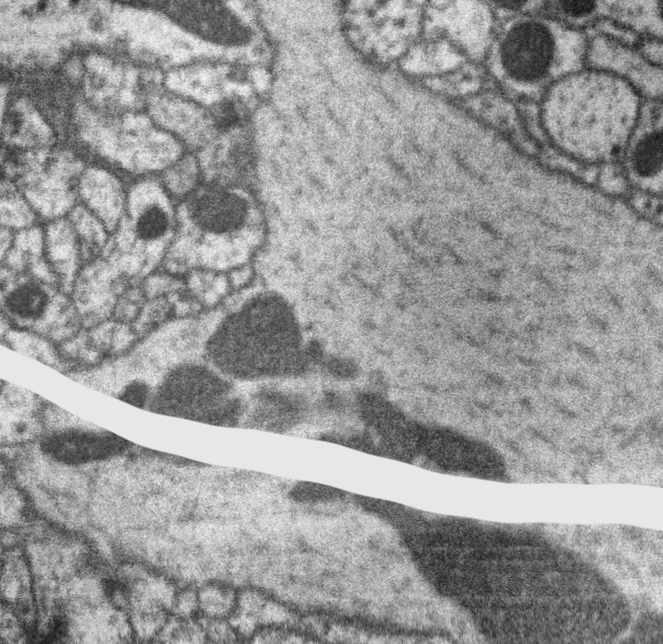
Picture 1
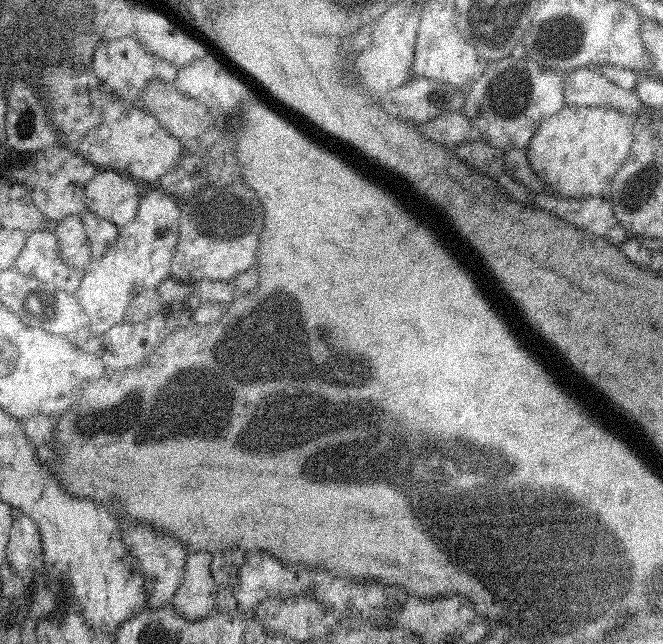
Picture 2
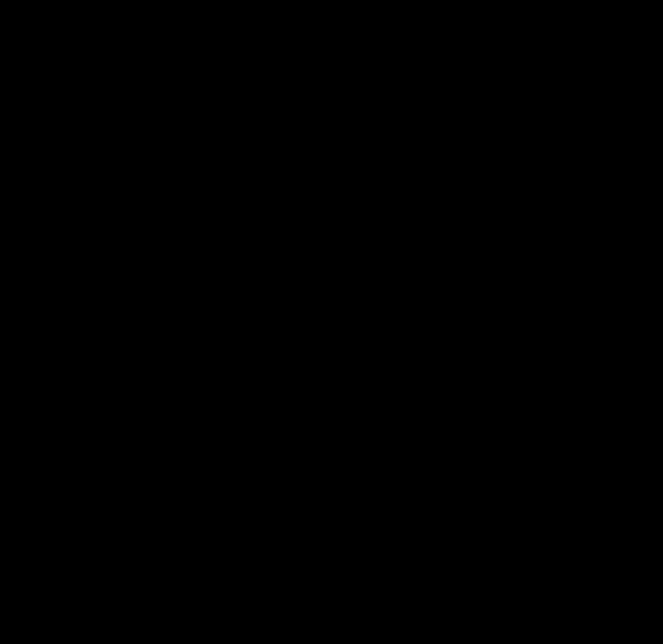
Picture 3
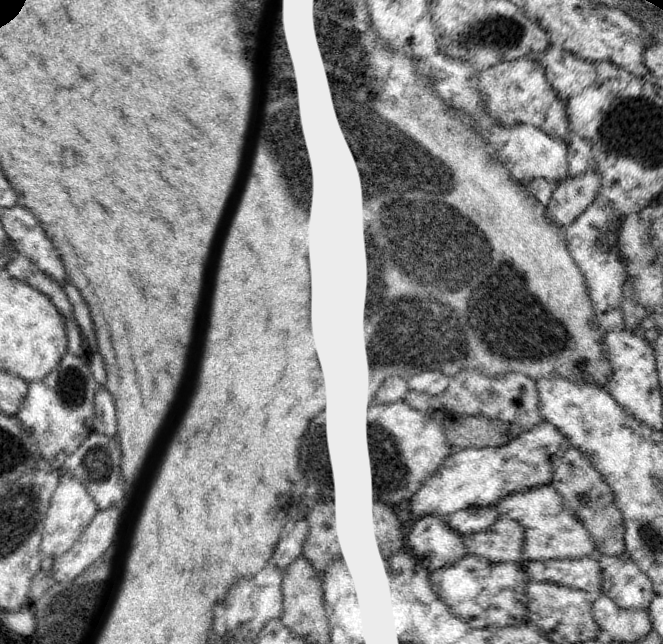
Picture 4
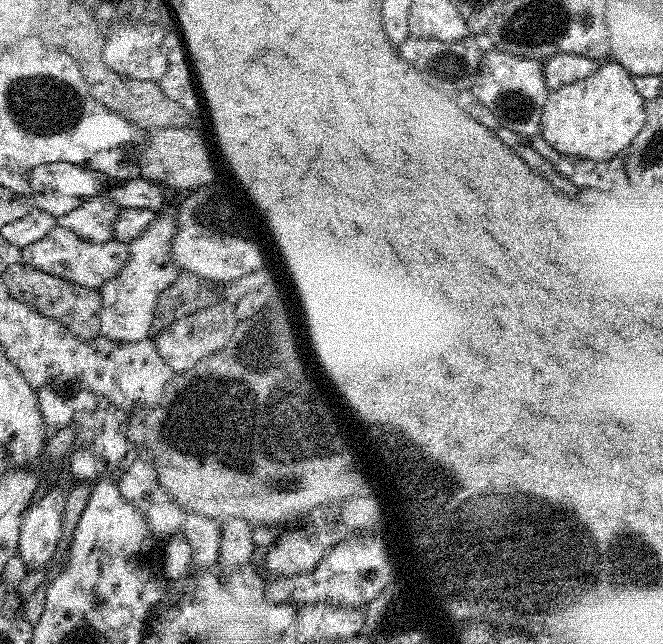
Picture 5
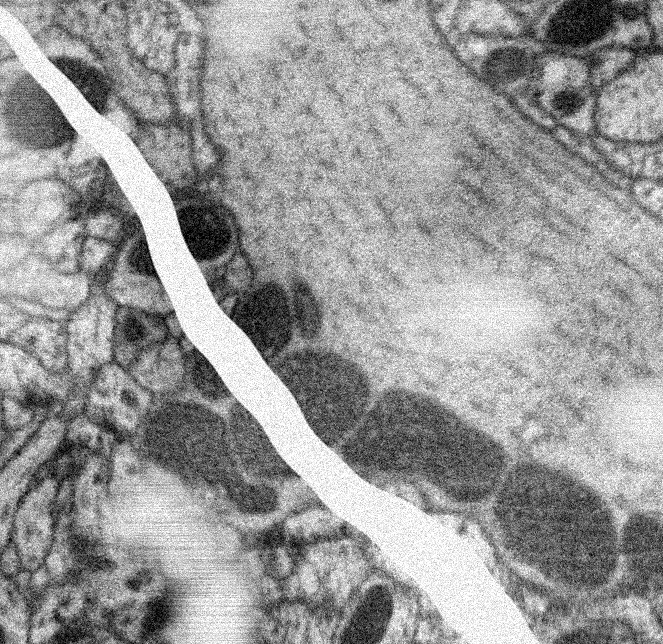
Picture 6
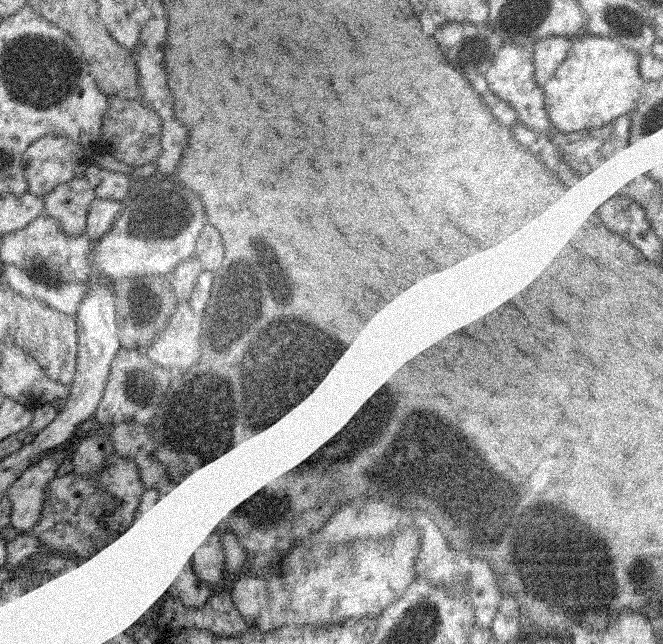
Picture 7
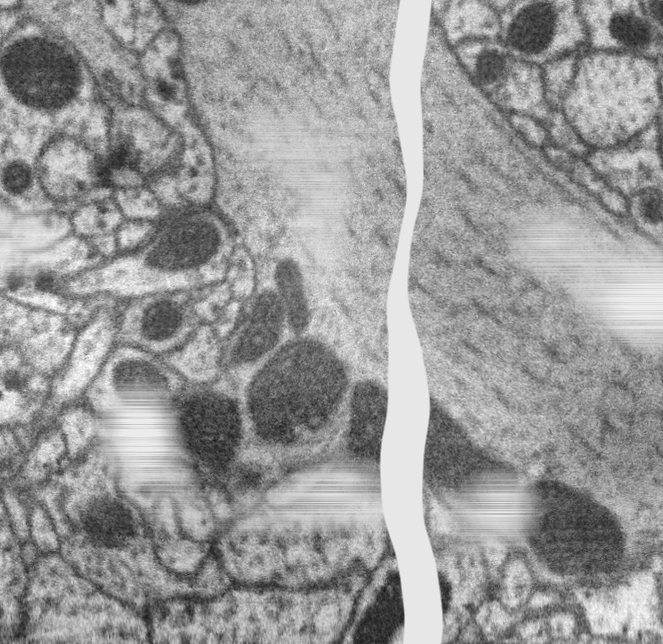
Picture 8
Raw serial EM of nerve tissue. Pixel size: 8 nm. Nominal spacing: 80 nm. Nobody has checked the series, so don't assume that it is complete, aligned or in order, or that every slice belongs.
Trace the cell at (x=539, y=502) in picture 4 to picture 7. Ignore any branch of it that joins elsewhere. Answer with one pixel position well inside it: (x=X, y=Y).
(x=44, y=248)

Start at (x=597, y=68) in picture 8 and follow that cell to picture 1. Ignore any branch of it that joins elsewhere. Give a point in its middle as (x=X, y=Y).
(x=591, y=115)

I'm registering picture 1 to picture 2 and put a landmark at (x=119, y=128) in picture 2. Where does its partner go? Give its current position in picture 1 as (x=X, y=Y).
(x=111, y=123)

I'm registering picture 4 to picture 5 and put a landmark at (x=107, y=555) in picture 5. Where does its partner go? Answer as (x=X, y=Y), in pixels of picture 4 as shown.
(x=645, y=277)

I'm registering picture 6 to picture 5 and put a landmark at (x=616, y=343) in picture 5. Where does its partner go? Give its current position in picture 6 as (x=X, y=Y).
(x=647, y=327)

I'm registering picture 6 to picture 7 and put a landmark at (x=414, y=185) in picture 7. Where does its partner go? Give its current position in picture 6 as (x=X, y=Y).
(x=453, y=195)

